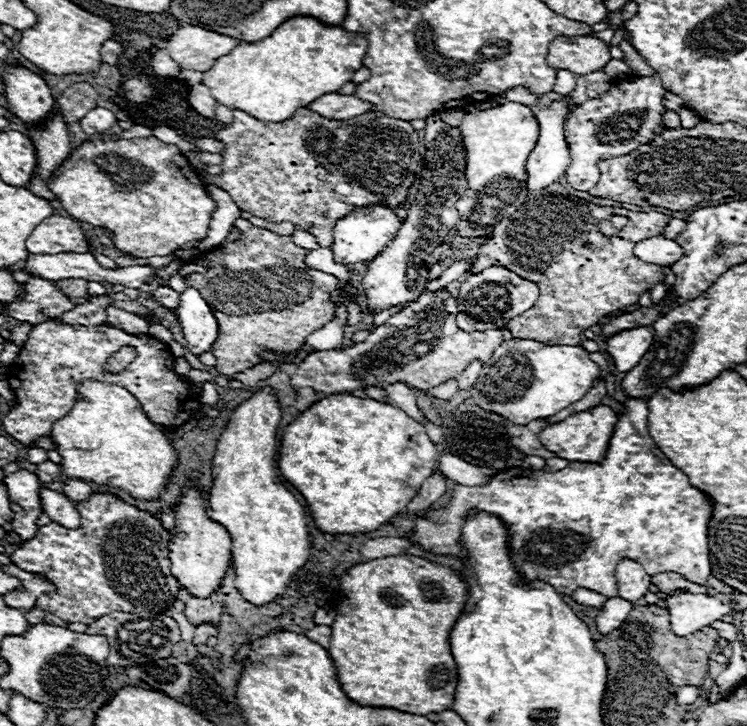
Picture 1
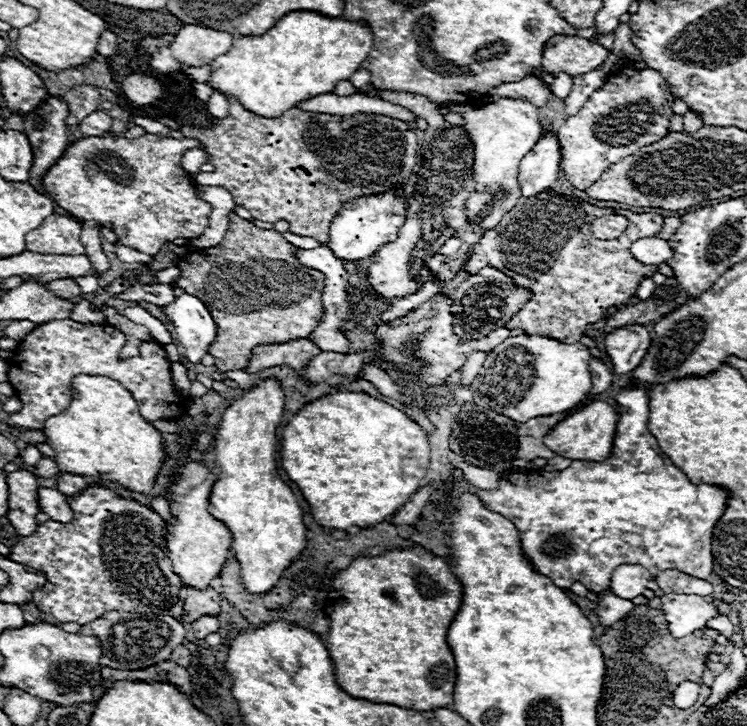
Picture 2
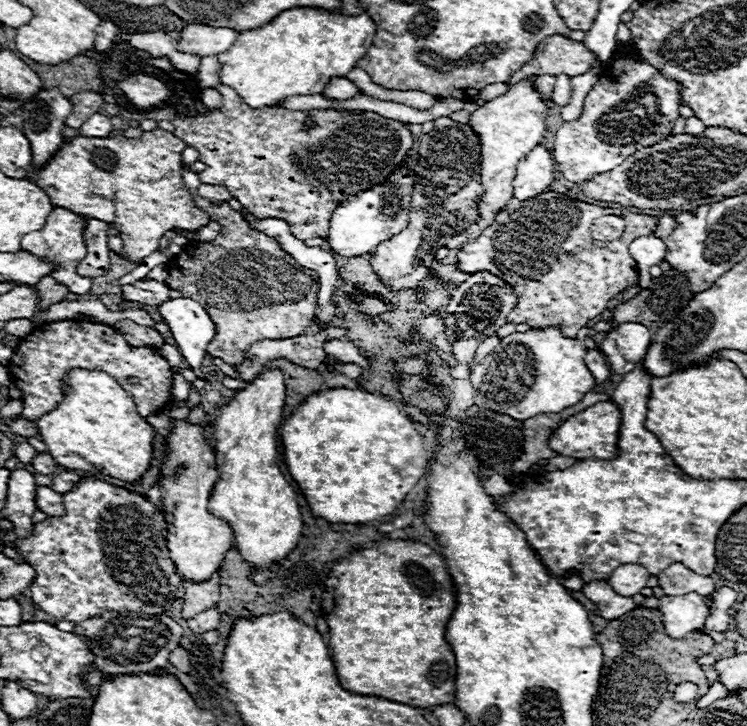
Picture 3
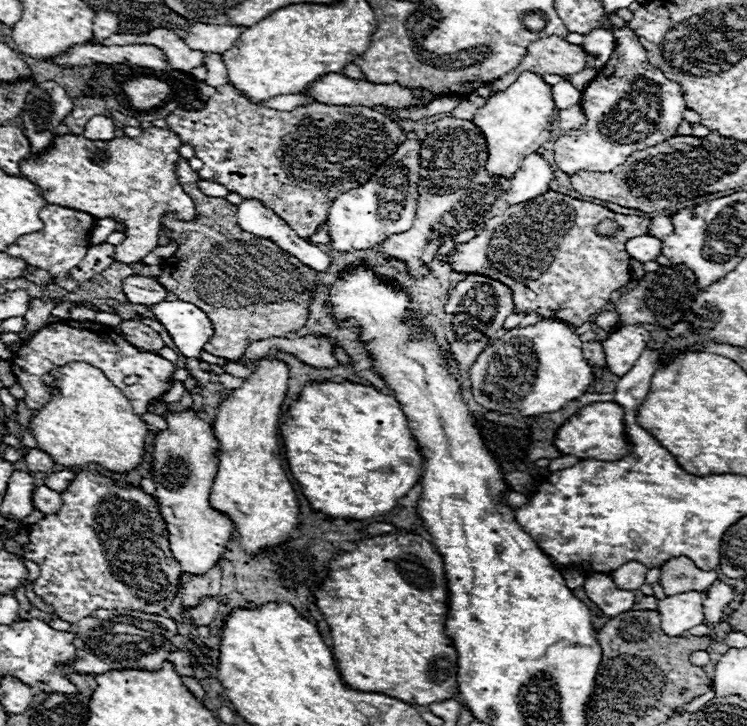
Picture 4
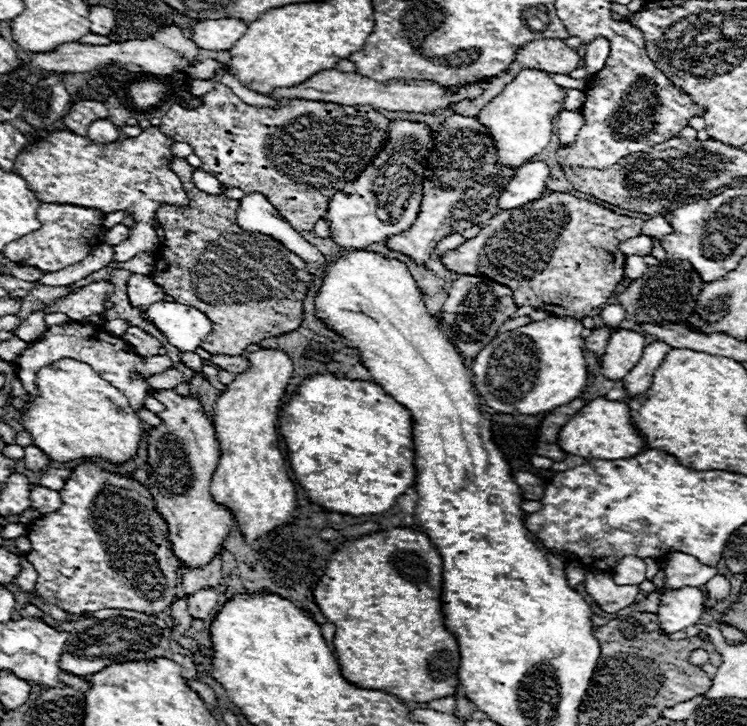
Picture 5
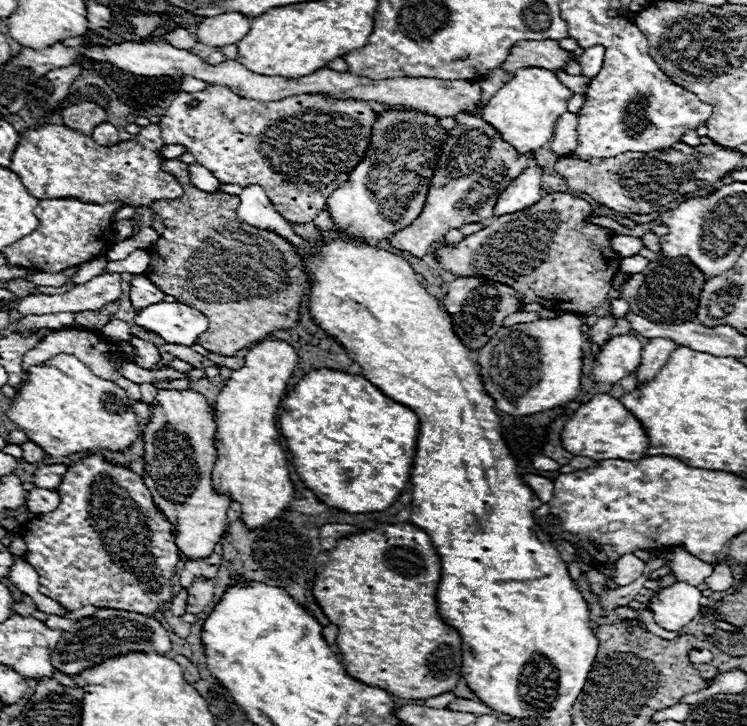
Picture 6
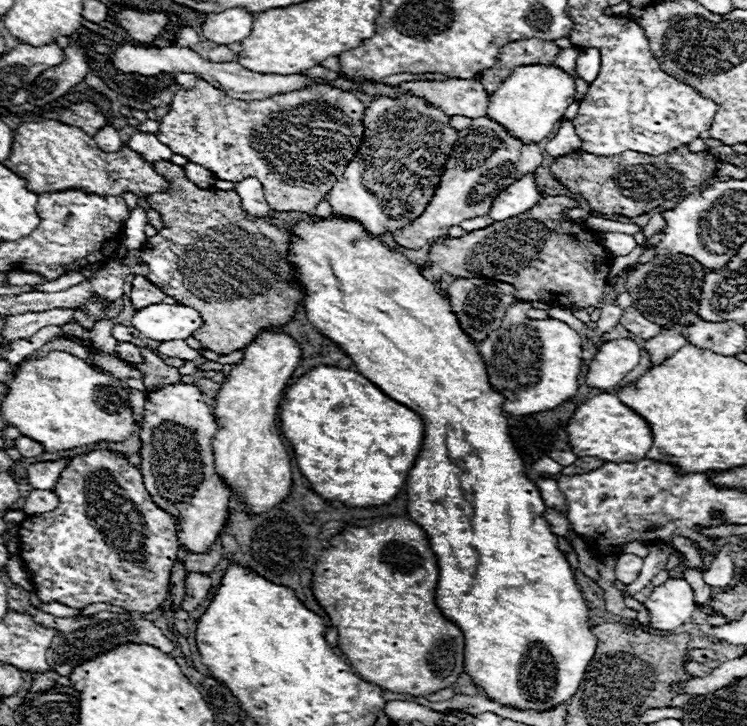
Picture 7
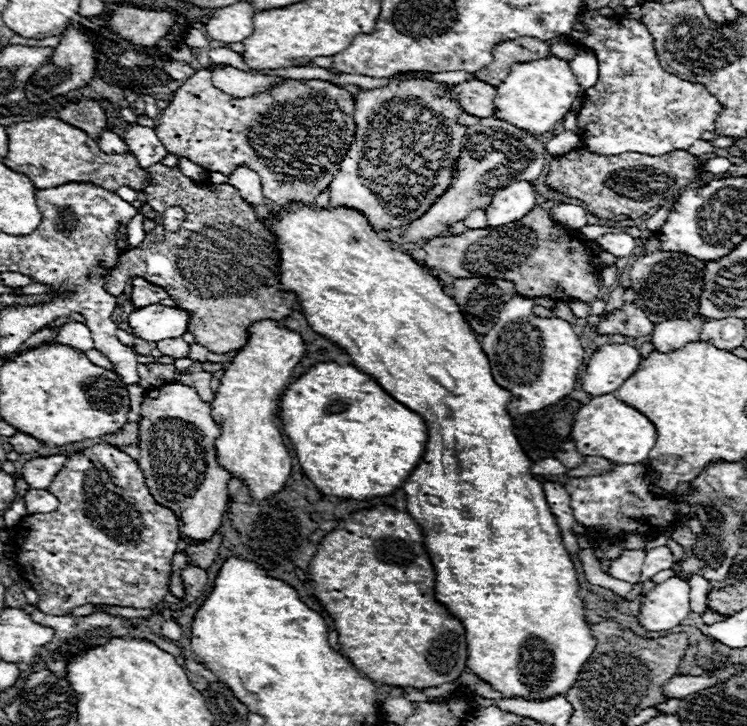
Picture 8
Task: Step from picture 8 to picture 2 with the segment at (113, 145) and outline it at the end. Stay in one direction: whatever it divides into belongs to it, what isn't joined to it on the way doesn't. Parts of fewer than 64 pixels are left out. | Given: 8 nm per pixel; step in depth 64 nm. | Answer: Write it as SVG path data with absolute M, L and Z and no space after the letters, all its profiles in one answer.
M100 110L92 112L80 122L80 130L84 132L84 136L106 136L110 128L112 128L112 118Z

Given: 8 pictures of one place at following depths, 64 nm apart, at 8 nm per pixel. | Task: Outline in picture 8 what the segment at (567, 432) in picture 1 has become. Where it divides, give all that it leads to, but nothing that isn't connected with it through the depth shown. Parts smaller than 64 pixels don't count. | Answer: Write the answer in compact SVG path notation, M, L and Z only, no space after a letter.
M604 394L580 408L572 426L572 440L584 456L604 456L616 464L636 464L644 462L654 448L656 428L636 408L620 402L614 394Z

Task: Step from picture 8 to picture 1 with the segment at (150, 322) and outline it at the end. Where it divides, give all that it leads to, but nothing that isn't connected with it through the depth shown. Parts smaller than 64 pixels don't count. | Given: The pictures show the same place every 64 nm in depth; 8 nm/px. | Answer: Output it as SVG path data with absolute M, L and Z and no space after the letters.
M188 288L180 294L180 306L172 310L178 316L178 324L182 328L182 336L186 340L186 348L200 356L210 350L218 336L218 322L208 306L208 302L200 296L198 290Z

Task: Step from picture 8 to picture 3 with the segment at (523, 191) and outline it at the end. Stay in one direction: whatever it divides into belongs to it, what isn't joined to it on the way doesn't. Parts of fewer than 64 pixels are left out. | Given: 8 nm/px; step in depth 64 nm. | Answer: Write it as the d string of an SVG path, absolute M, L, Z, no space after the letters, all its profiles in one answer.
M536 146L532 154L520 160L518 174L512 182L514 198L524 202L548 190L554 180L554 160L544 146Z

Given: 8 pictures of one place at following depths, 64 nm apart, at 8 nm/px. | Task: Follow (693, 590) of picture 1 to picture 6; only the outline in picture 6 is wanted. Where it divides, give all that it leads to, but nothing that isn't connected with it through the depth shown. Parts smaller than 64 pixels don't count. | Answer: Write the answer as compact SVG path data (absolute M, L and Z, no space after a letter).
M672 548L666 554L666 560L668 560L677 582L688 582L696 588L700 588L704 584L704 578L712 574L710 564L706 564L706 562L694 558L692 554L678 550L678 548Z

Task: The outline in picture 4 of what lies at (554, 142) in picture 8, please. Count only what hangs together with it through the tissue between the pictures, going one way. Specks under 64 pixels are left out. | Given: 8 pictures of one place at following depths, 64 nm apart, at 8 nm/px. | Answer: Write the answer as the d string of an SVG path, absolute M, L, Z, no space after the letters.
M576 104L576 106L568 108L568 110L560 110L558 120L560 120L560 128L562 128L564 132L580 130L580 128L584 126L584 122L586 122L584 112L582 112L582 106L580 106L580 104Z

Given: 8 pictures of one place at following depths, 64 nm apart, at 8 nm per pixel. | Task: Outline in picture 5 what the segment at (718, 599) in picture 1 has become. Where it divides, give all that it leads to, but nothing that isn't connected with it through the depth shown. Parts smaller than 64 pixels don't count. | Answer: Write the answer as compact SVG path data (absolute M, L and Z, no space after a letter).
M684 586L678 590L666 590L658 604L658 624L664 632L672 634L682 628L694 626L704 610L704 594L700 588Z

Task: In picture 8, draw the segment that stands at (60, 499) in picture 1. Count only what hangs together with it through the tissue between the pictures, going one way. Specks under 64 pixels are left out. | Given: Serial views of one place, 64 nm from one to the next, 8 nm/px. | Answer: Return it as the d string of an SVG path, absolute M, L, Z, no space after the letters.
M32 488L24 496L24 504L26 504L28 514L46 514L58 508L56 496L52 496L46 490L32 490Z

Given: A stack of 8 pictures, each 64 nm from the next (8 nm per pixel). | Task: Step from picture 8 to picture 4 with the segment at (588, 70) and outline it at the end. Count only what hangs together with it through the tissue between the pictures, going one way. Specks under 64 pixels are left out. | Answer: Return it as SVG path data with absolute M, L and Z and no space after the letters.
M594 30L584 38L584 52L588 54L588 66L594 70L602 70L608 58L614 52L614 38L606 30Z

